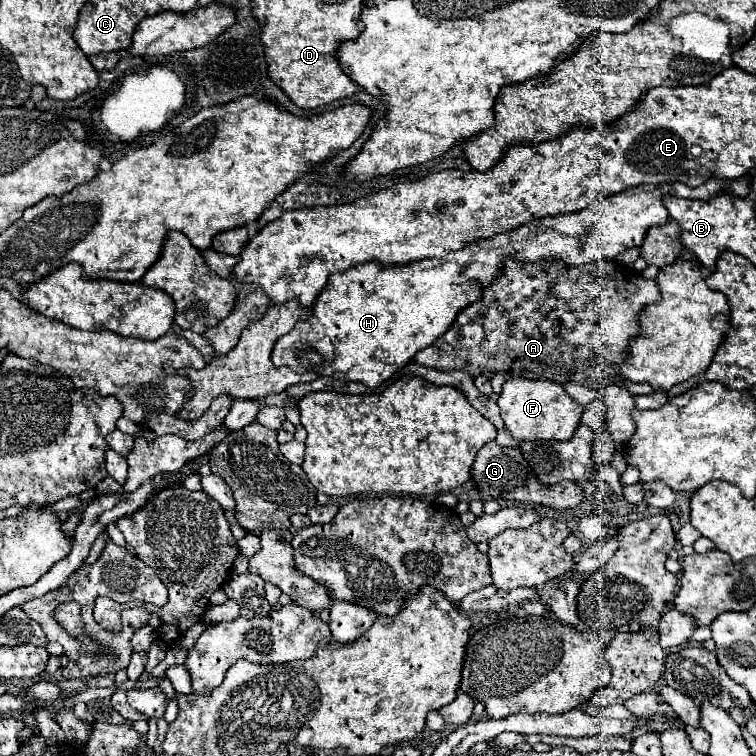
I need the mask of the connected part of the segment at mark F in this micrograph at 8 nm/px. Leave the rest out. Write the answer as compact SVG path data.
M524 376L508 378L504 382L500 398L498 398L498 406L500 406L506 428L518 442L568 440L576 432L576 428L580 424L580 416L584 412L582 406L578 406L560 384L548 382L542 378L532 380L532 378L524 378Z

